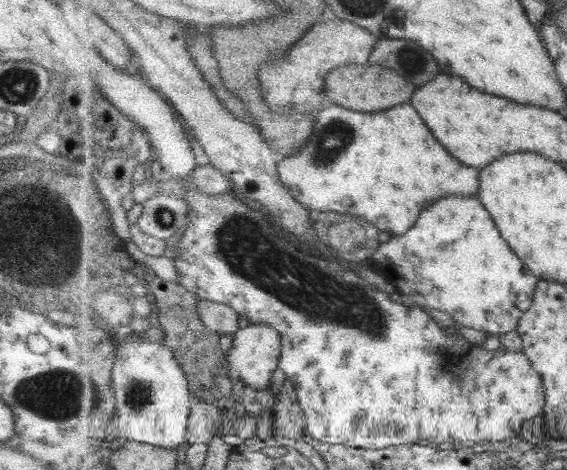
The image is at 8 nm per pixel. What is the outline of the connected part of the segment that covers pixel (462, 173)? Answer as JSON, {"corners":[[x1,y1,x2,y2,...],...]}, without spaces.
{"corners":[[329,102,318,112,313,131,314,137,312,141,308,141,308,145,304,144,297,154,280,158,279,173,283,184,291,190,295,198,316,213,358,215,373,223,380,231,404,235,414,227,420,213,430,203,448,195,479,195,481,181,478,169,454,159,446,151,446,147,438,143,438,139,432,135,432,131,412,105,398,105,382,112,365,113]]}

